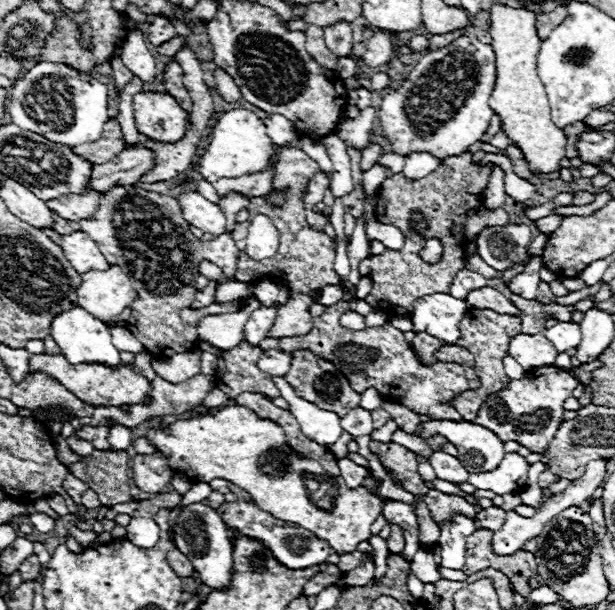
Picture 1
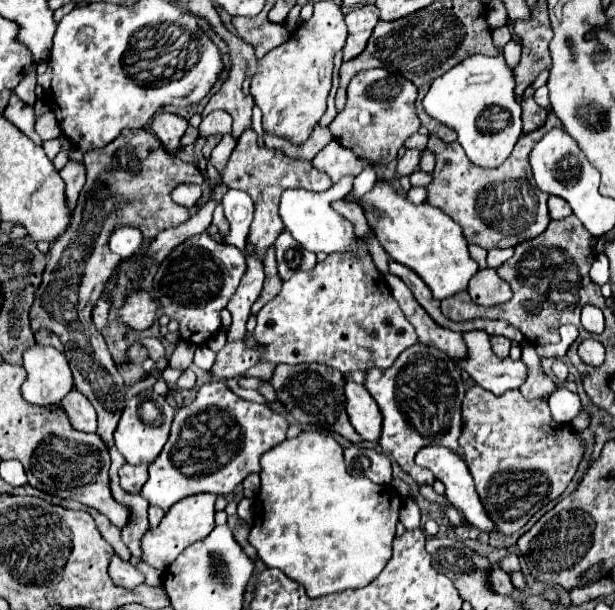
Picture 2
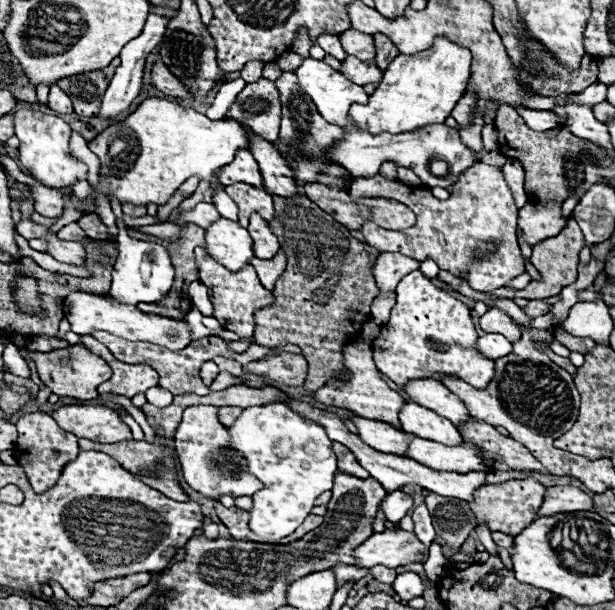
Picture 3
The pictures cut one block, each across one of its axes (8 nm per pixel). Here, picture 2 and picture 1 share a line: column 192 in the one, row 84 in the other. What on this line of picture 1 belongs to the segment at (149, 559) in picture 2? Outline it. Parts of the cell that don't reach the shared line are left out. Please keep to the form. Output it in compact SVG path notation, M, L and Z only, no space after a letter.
M494 4L490 9L490 21L489 33L498 66L496 86L490 94L490 106L496 114L500 114L502 128L510 136L512 144L524 152L530 170L536 174L554 172L560 168L560 160L566 154L566 136L550 120L548 96L536 74L536 54L542 40L536 34L534 12Z

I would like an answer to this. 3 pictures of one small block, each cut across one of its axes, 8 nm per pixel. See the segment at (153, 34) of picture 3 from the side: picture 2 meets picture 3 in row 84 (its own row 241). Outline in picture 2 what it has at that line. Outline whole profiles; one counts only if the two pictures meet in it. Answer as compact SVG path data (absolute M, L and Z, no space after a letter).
M120 226L110 236L110 250L122 258L130 258L142 244L142 234L136 228Z

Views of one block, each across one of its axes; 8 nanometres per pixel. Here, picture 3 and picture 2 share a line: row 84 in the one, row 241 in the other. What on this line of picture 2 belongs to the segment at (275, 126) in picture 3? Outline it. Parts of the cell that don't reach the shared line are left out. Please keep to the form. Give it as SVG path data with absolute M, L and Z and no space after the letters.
M246 130L240 136L240 140L236 142L236 148L234 148L224 172L222 172L222 182L228 188L238 188L238 190L248 192L254 200L256 212L254 212L254 222L248 232L244 254L254 252L260 260L268 252L270 244L274 244L276 238L284 230L284 222L280 220L280 214L278 214L278 204L280 204L282 192L288 188L304 188L304 190L312 190L312 192L324 192L332 186L332 180L324 172L316 170L312 166L312 162L292 160L292 158L284 156L284 152L280 152L280 150L260 146L254 130Z

